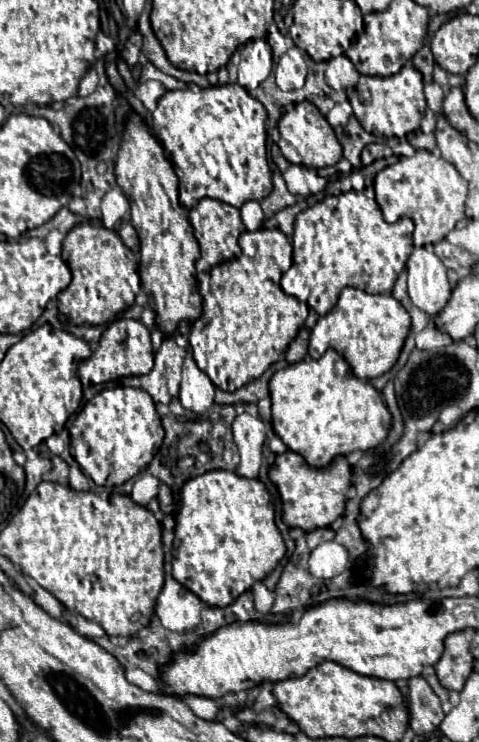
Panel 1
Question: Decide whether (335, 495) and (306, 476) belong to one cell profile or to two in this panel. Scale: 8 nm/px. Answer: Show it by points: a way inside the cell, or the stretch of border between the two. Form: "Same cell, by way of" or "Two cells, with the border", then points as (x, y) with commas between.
Same cell, by way of (316, 486)

